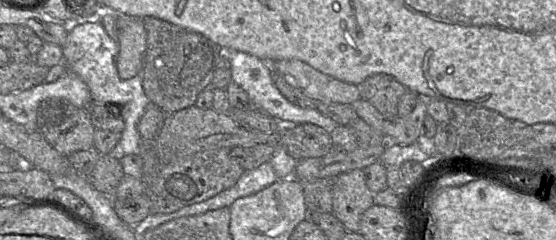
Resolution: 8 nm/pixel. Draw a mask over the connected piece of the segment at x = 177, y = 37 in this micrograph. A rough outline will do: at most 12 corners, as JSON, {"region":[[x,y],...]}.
{"region":[[151,16],[140,76],[166,114],[194,106],[221,47]]}

